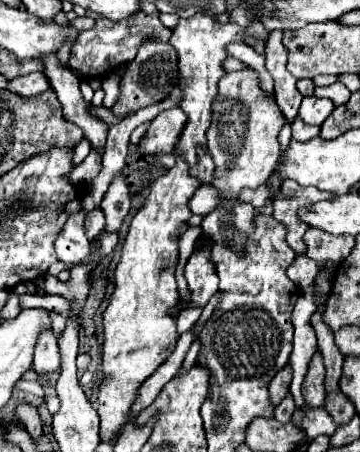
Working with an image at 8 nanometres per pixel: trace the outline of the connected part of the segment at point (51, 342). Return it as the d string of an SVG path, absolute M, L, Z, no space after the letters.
M46 329L38 335L38 347L34 351L34 369L36 371L56 371L60 367L58 343L52 329Z

